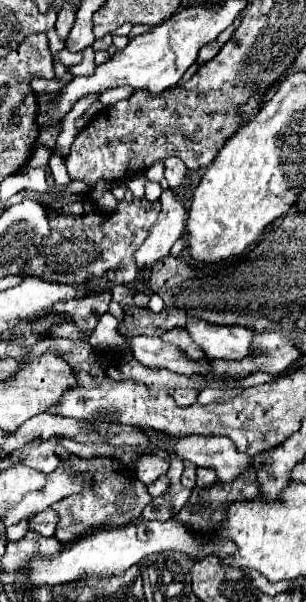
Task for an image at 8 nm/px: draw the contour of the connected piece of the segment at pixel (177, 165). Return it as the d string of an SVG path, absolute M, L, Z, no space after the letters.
M165 158L163 164L165 164L165 172L167 172L169 186L171 188L177 188L183 182L183 178L187 176L189 170L183 166L183 162L179 158Z

